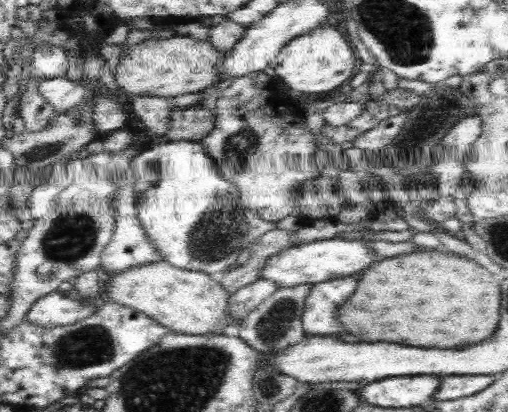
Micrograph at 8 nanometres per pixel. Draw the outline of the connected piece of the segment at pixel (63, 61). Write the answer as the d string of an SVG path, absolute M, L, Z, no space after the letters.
M45 45L31 57L33 74L38 78L52 79L65 76L69 67L67 52L57 46Z

